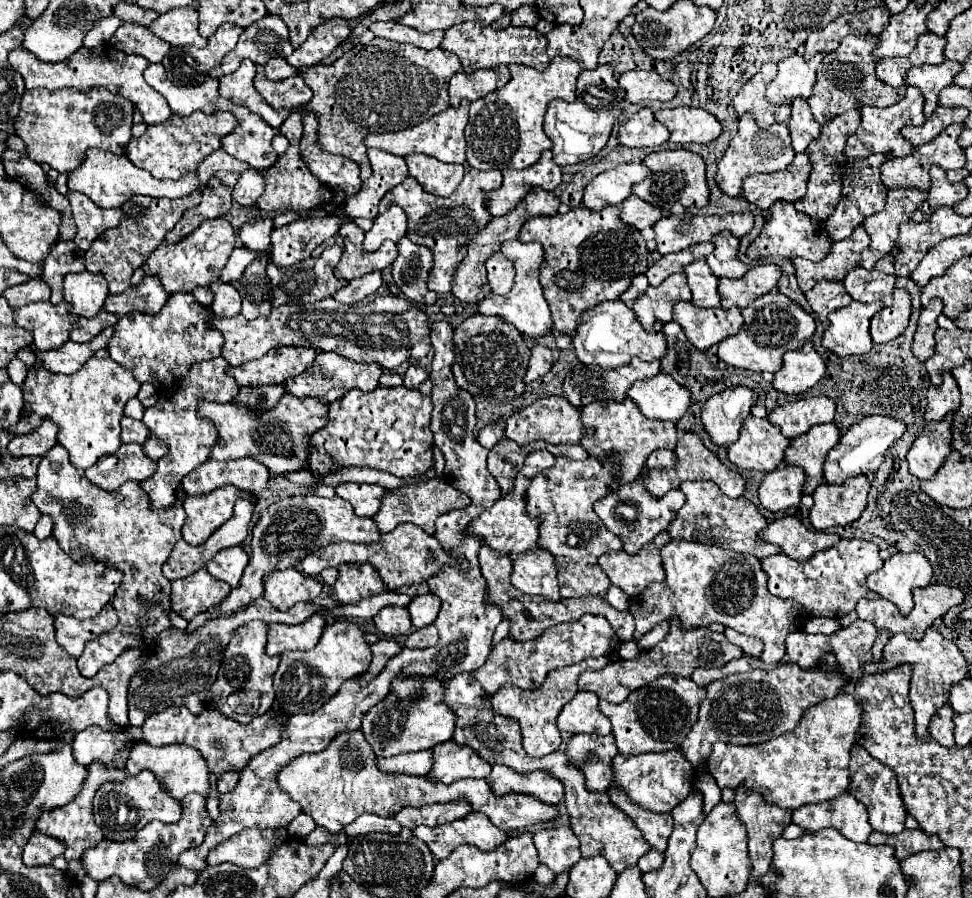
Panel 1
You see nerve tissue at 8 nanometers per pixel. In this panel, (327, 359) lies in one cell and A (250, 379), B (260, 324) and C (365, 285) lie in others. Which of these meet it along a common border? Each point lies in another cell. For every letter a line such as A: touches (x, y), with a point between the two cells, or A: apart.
A: touches (304, 370)
B: touches (352, 360)
C: apart

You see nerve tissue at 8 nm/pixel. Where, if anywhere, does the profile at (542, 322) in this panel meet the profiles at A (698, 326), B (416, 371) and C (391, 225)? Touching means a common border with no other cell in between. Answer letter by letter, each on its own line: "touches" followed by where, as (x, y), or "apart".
A: apart
B: apart
C: apart

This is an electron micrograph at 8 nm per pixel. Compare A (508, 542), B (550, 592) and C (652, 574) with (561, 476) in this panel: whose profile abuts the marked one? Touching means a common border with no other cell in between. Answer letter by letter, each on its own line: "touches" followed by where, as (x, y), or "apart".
A: touches (525, 502)
B: touches (556, 568)
C: touches (602, 569)

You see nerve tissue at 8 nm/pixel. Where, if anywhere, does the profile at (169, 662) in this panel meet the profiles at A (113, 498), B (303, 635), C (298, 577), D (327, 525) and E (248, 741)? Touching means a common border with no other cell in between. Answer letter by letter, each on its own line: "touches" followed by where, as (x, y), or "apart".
A: touches (156, 646)
B: touches (297, 623)
C: touches (288, 608)
D: touches (222, 617)
E: touches (173, 705)

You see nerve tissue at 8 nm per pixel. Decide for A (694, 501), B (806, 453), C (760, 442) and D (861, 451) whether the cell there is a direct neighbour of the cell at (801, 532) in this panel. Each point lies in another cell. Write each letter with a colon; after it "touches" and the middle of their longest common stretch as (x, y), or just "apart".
A: touches (766, 540)
B: apart
C: apart
D: apart

